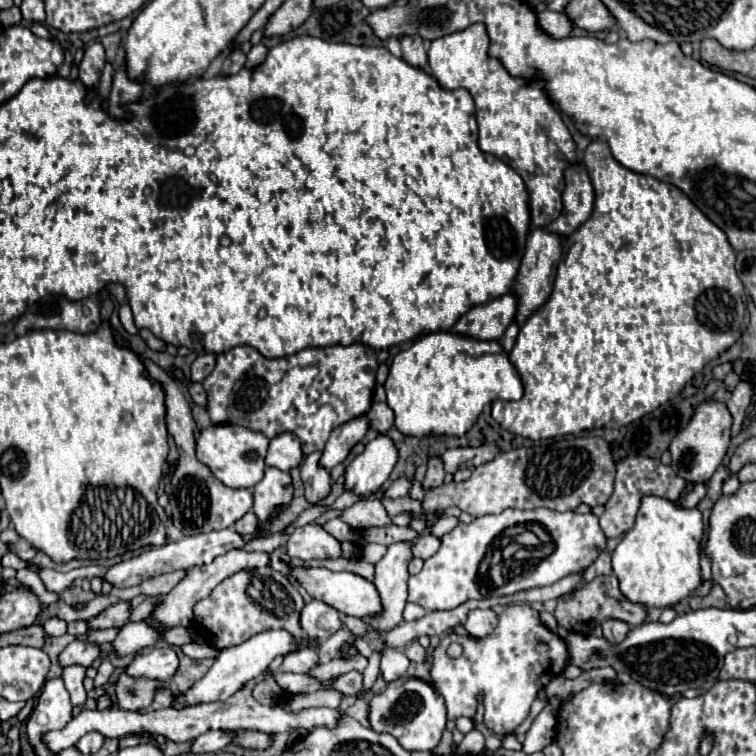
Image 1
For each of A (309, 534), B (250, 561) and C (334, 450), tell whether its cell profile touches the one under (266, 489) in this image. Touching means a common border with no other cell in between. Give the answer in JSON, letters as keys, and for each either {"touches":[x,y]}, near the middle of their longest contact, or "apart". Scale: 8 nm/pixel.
{"A":"apart","B":"apart","C":"apart"}

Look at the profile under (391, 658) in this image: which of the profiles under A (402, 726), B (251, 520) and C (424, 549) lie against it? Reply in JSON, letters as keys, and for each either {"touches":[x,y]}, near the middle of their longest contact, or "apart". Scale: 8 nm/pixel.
{"A":{"touches":[395,679]},"B":"apart","C":"apart"}

